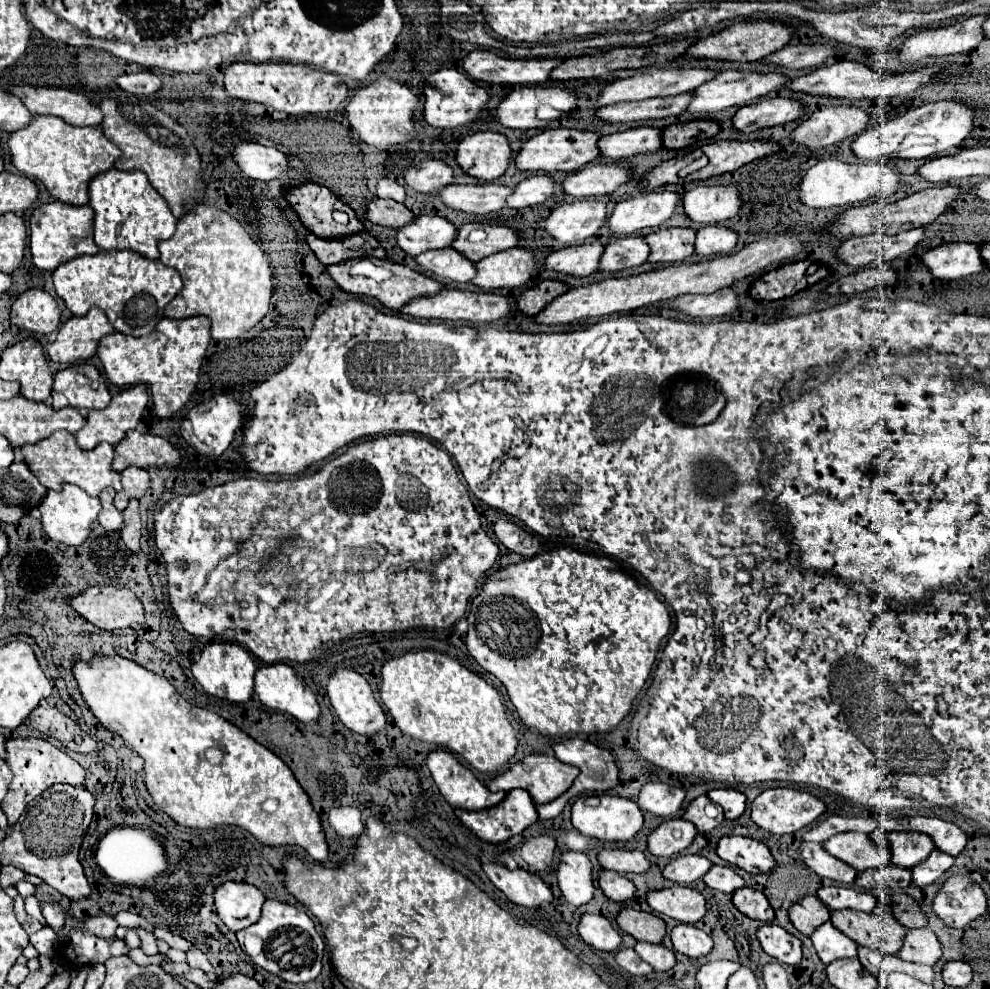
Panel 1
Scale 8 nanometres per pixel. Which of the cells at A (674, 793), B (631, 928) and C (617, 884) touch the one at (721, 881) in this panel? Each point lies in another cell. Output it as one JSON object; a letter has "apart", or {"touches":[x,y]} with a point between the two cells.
{"A":"apart","B":"apart","C":"apart"}

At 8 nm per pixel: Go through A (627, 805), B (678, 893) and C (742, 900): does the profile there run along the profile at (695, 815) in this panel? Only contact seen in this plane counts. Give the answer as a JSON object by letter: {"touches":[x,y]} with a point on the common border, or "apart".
{"A":"apart","B":"apart","C":"apart"}

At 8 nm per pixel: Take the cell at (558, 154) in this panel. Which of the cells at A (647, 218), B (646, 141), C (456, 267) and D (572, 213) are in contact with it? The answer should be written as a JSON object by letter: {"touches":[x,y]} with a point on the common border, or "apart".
{"A":"apart","B":{"touches":[597,148]},"C":"apart","D":"apart"}

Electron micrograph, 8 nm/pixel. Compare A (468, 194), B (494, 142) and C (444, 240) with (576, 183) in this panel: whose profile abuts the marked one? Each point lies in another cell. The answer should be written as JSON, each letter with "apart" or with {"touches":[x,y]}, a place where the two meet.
{"A":"apart","B":"apart","C":"apart"}

